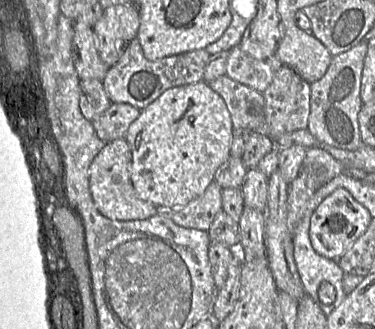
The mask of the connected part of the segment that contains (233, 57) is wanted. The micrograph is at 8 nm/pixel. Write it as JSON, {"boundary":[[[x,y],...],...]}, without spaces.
{"boundary":[[[238,45],[229,50],[225,75],[263,93],[281,66],[277,54],[267,59],[256,59]]]}

